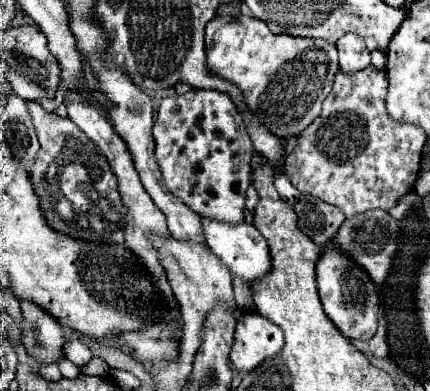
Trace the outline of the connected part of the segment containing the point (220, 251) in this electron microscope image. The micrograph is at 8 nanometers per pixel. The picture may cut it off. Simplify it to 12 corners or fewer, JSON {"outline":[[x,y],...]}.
{"outline":[[203,217],[207,247],[245,281],[271,257],[251,223]]}

